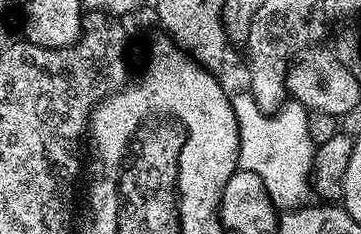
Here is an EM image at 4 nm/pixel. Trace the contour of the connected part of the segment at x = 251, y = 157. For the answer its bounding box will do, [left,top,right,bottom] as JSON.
[232,91,313,210]

